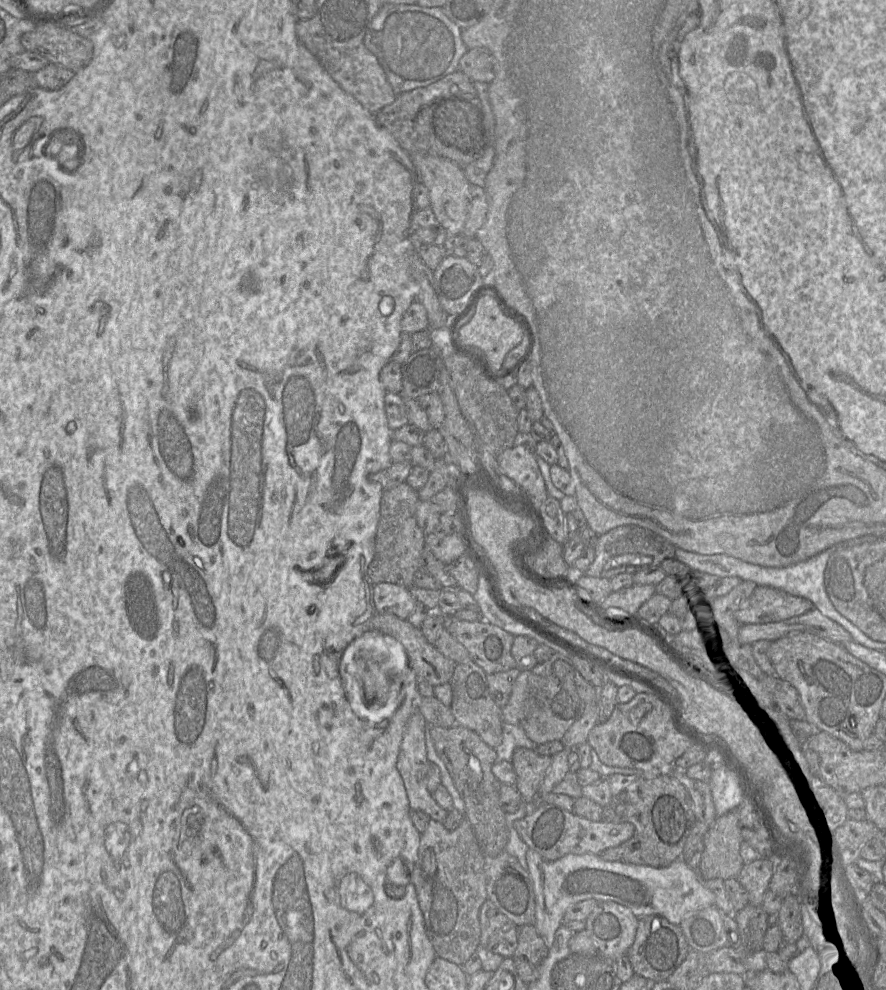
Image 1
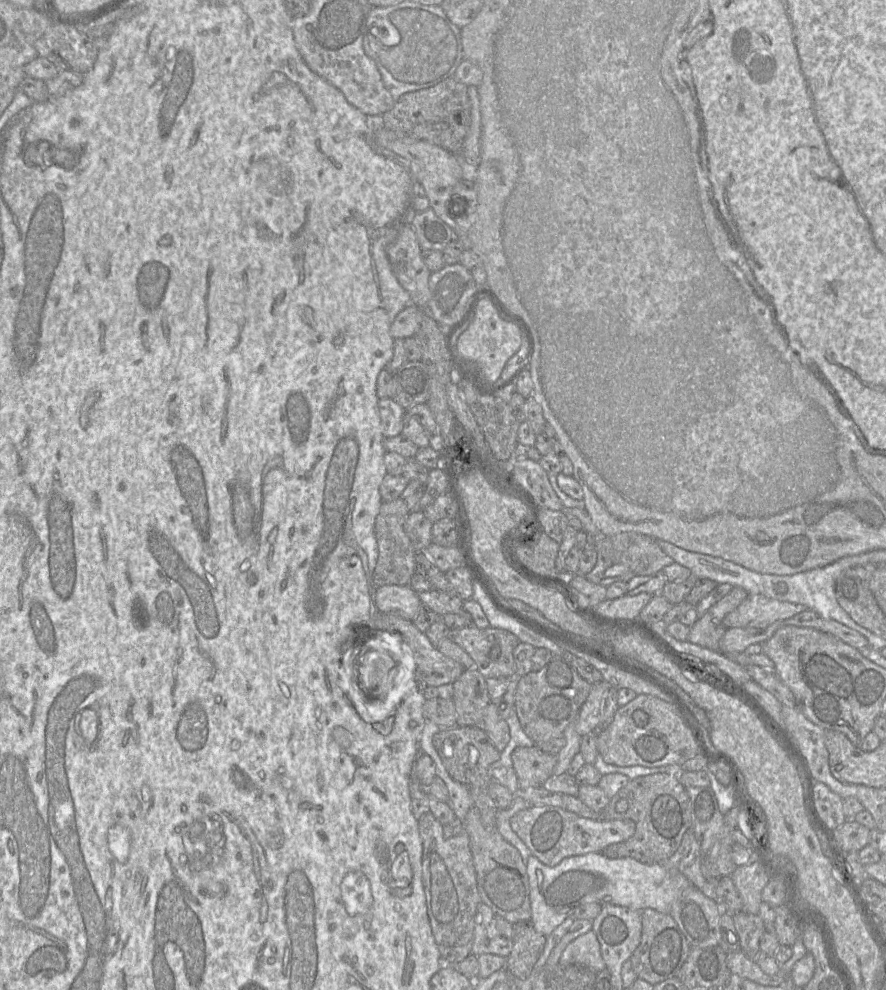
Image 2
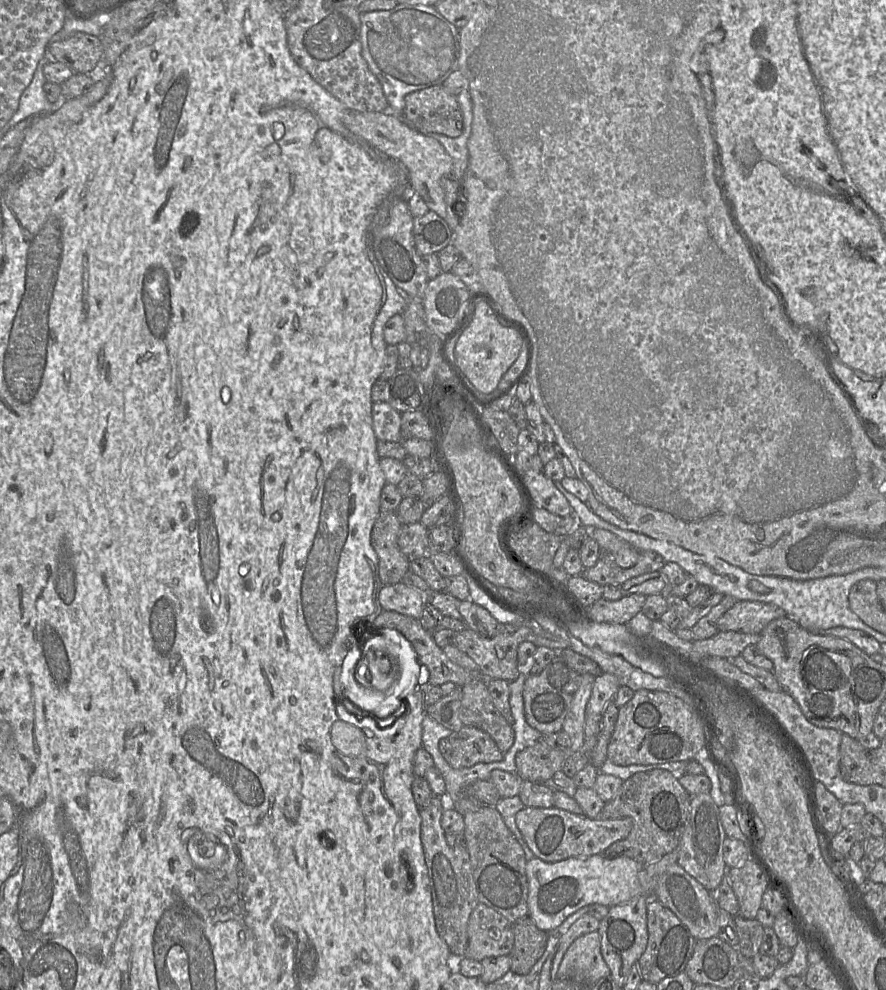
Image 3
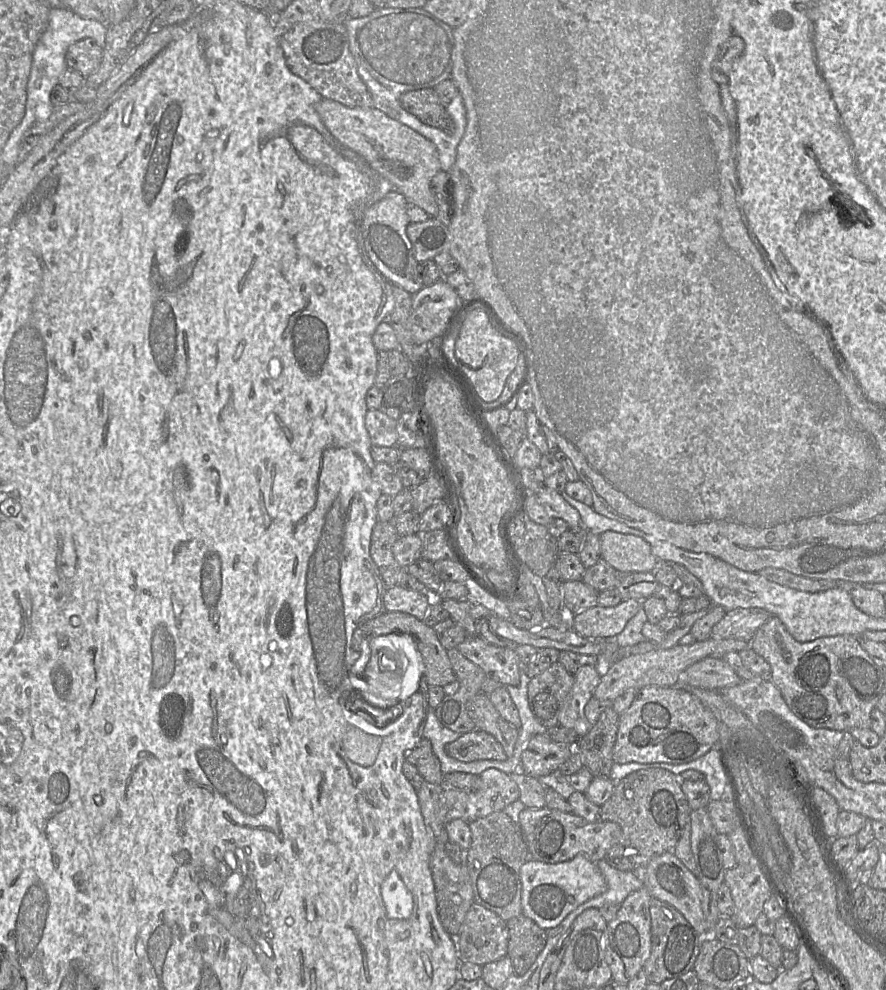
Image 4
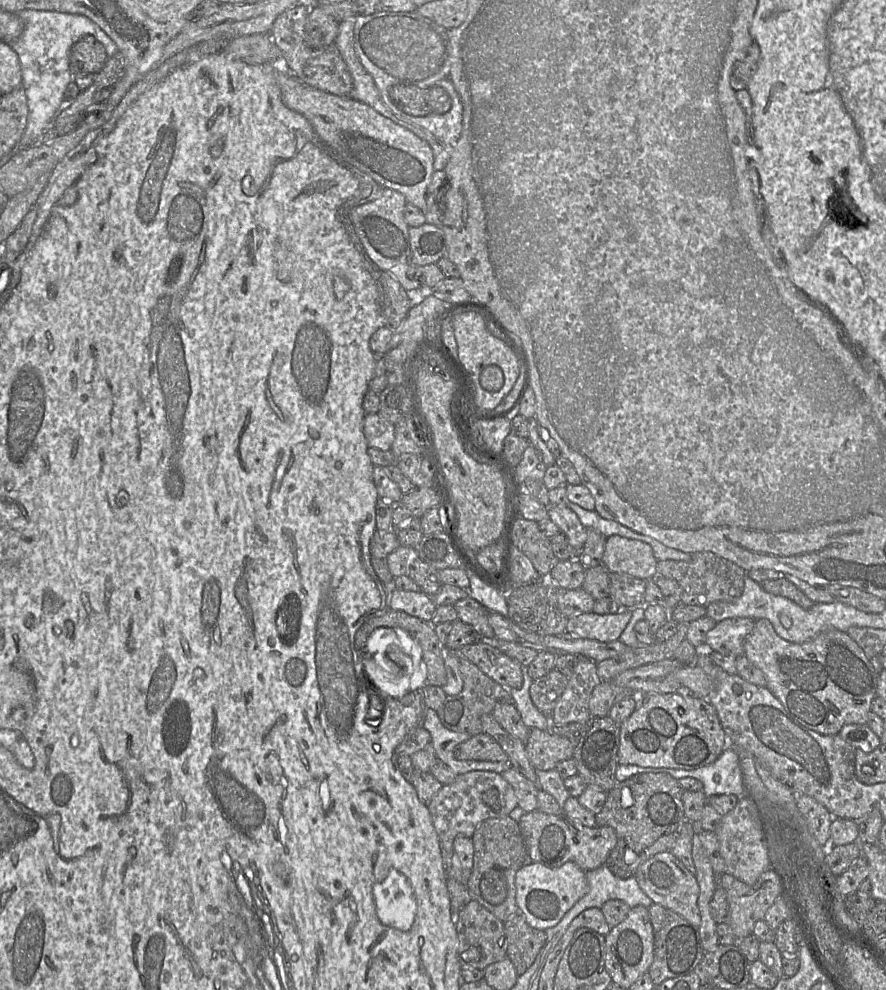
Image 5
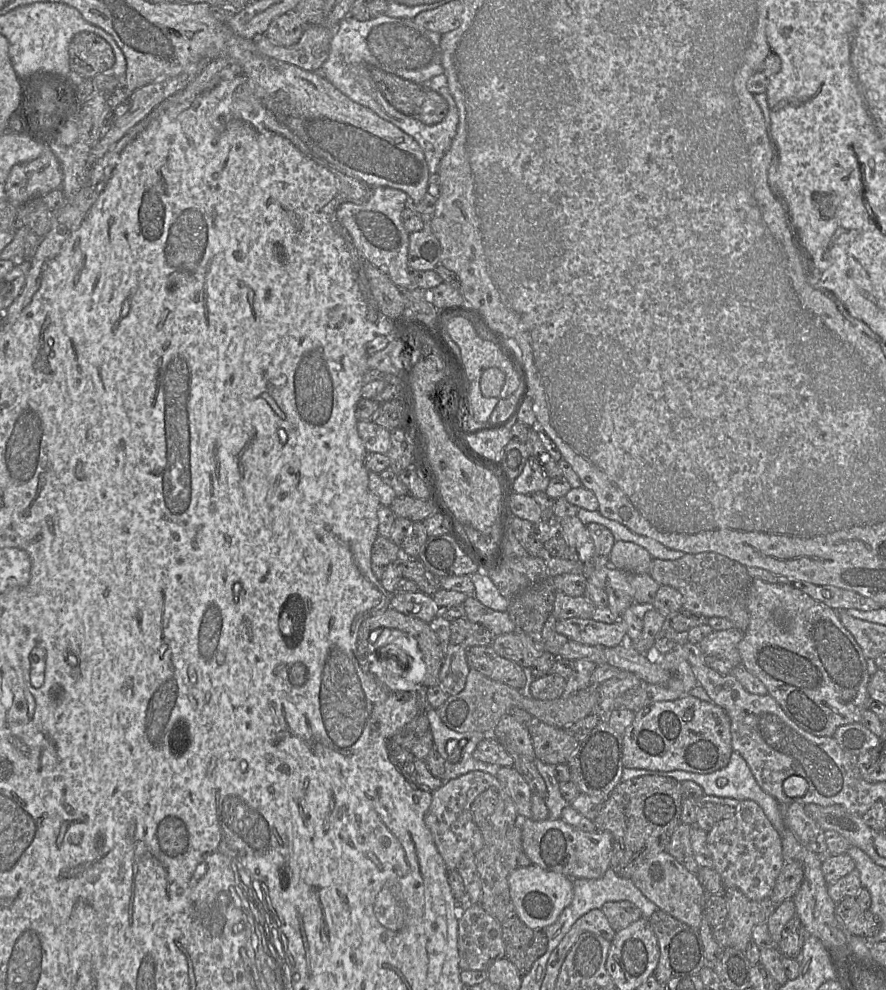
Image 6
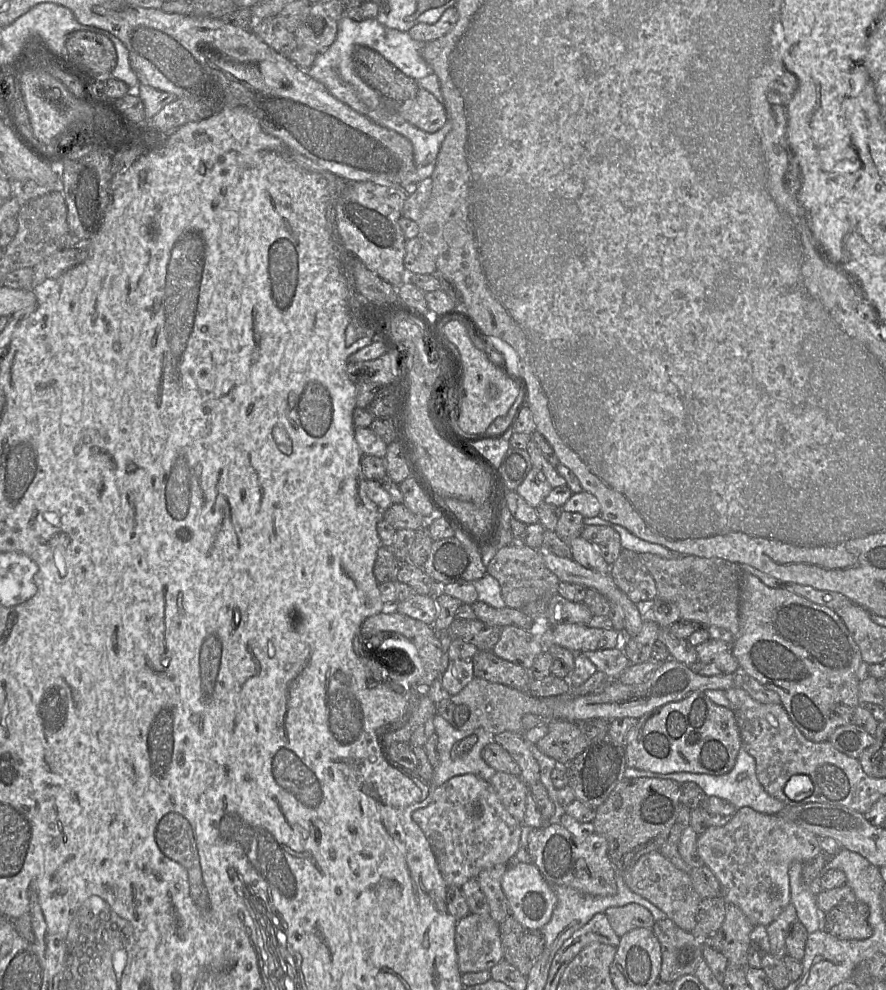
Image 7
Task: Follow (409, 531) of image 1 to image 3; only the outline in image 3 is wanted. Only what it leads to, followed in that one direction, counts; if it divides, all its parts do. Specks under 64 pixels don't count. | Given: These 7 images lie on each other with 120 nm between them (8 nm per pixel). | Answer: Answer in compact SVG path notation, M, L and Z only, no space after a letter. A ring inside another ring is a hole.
M381 511L371 532L371 544L378 556L378 574L383 585L401 582L410 570L410 561L397 543L401 526L397 512Z

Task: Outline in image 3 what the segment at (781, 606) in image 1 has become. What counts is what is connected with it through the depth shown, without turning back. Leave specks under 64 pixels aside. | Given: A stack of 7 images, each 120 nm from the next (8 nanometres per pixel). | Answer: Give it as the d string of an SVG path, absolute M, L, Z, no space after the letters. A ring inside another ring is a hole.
M737 601L717 622L719 631L760 634L773 620L786 617L786 612L774 605L758 601Z

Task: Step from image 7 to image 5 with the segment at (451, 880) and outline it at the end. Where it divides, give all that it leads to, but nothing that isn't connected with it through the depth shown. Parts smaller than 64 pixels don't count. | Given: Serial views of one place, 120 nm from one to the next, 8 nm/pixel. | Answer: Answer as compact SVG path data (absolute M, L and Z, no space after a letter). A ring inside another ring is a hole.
M478 770L457 775L453 783L443 785L428 805L428 810L440 840L443 865L445 856L454 854L453 841L457 836L472 838L476 828L483 821L519 814L514 789L502 775L496 772ZM488 790L498 791L499 810L492 810L483 802L482 794L485 794Z

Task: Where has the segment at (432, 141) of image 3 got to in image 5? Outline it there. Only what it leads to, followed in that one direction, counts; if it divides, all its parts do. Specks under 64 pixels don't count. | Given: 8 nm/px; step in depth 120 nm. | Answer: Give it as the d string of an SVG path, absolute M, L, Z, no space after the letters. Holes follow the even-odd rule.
M289 70L276 71L276 80L285 106L303 115L340 160L367 174L379 186L400 192L423 213L427 210L426 191L435 169L433 151L425 140L368 104L309 86Z

